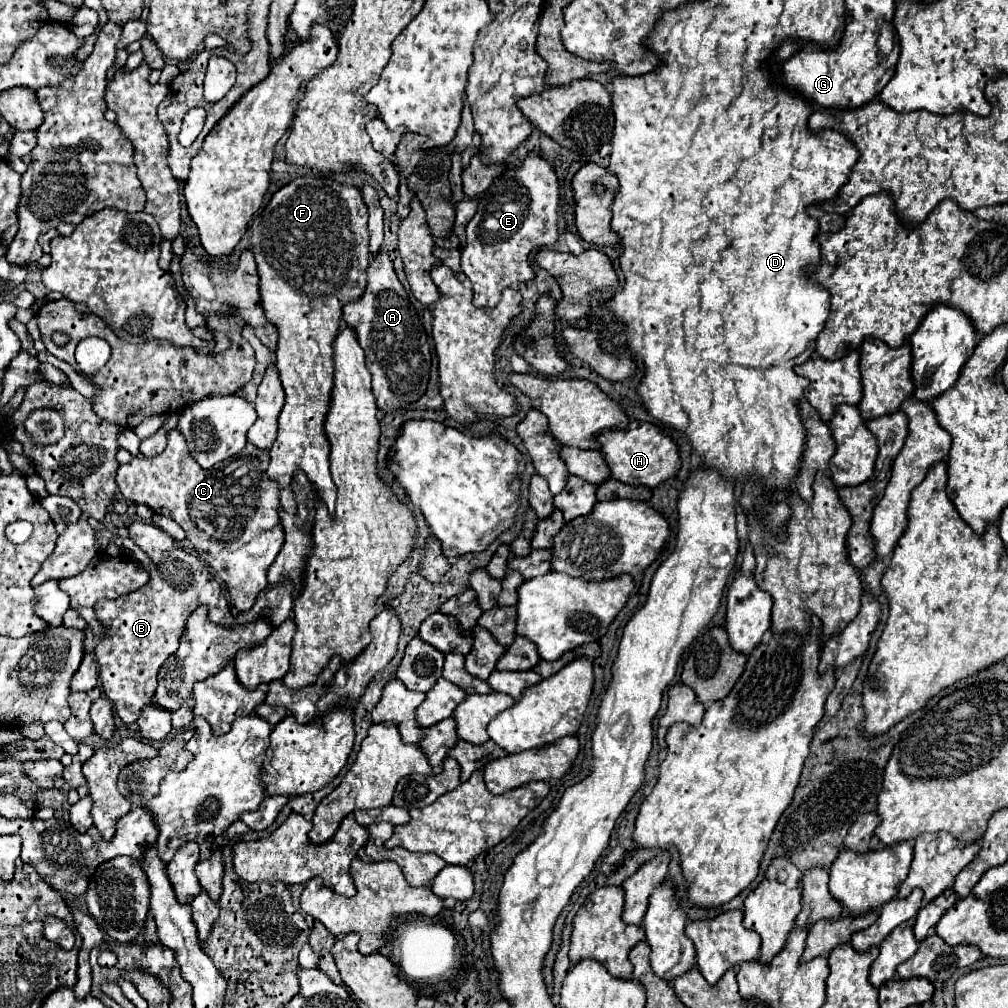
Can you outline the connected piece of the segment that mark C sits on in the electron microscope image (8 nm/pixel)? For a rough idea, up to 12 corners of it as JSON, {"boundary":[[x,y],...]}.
{"boundary":[[172,429],[120,465],[248,611],[284,543],[268,449],[202,469]]}

